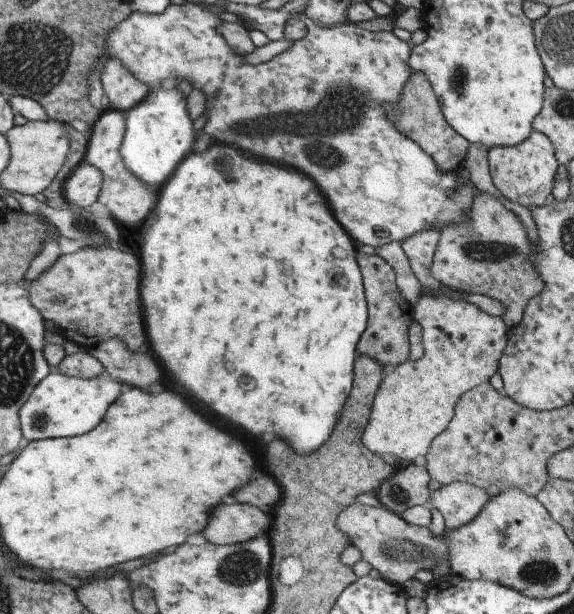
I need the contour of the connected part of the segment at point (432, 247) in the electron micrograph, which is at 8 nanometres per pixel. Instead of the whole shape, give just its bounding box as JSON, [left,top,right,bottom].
[400,226,453,294]

